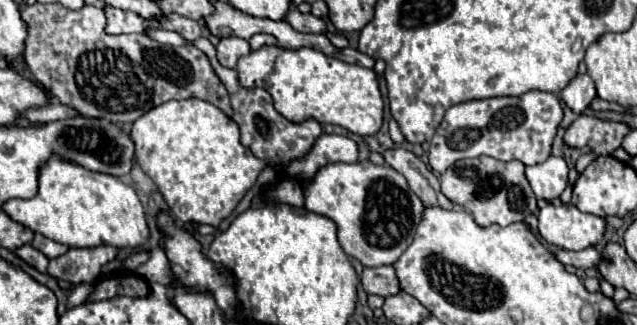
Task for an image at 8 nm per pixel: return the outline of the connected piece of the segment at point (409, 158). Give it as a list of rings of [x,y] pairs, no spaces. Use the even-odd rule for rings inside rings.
[[[393,148],[387,150],[383,156],[391,168],[395,168],[407,178],[409,188],[421,198],[425,206],[439,206],[445,210],[453,208],[453,202],[439,190],[437,176],[431,170],[427,170],[427,166],[415,154],[403,148]]]

